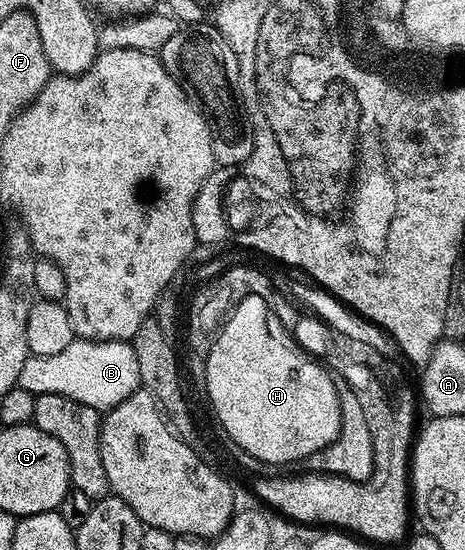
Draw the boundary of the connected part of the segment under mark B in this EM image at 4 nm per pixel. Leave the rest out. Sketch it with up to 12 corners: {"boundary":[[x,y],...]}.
{"boundary":[[75,337],[18,385],[105,412],[140,386],[129,341]]}

